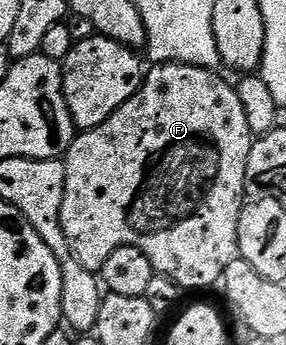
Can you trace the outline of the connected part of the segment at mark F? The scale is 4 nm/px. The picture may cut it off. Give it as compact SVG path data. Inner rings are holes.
M170 61L154 64L152 68L146 72L138 93L131 95L131 99L127 99L127 103L123 103L123 107L119 107L119 111L112 113L106 121L99 123L99 127L78 132L71 147L65 152L65 190L61 208L63 235L67 235L67 243L75 259L79 259L79 263L83 263L83 267L87 267L87 271L92 273L100 274L103 263L107 263L108 257L111 256L111 251L126 245L143 251L143 255L151 259L154 274L170 277L182 290L209 289L216 281L218 284L224 278L227 267L231 267L231 263L239 257L239 219L247 204L245 176L255 134L247 123L247 115L243 111L243 103L236 88L232 84L228 85L220 77L220 72Z

